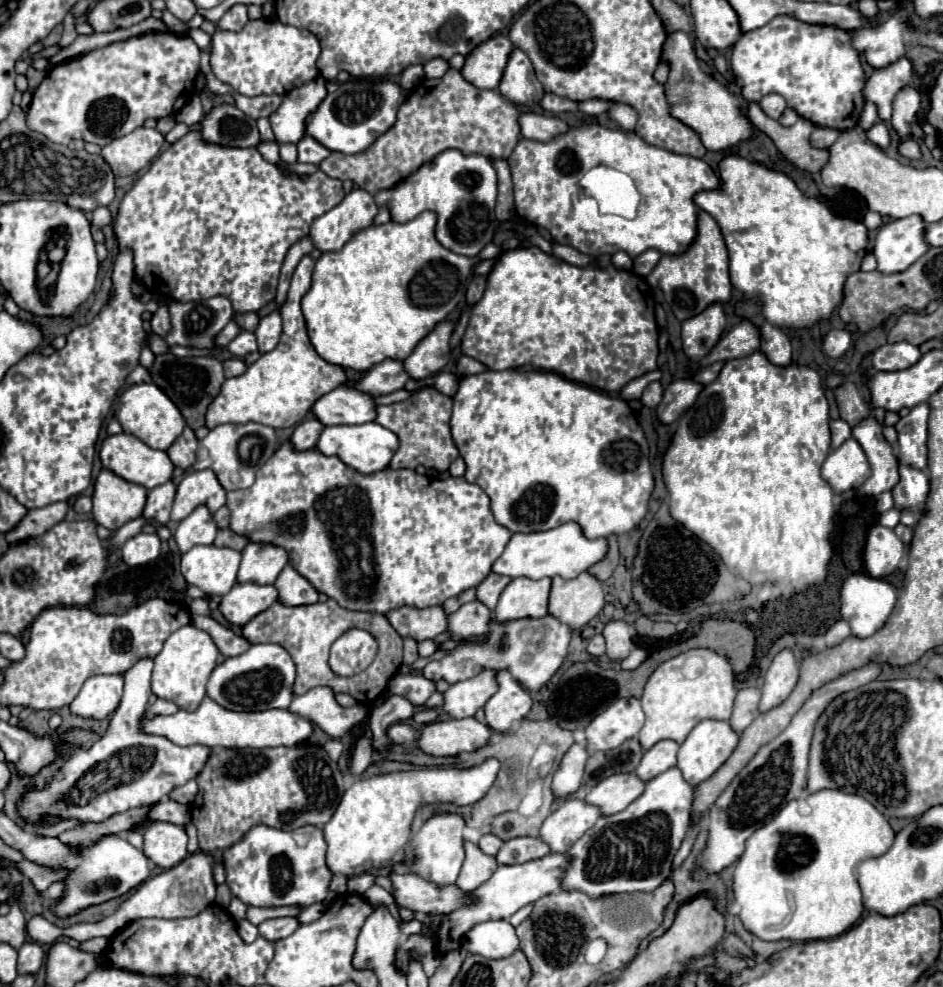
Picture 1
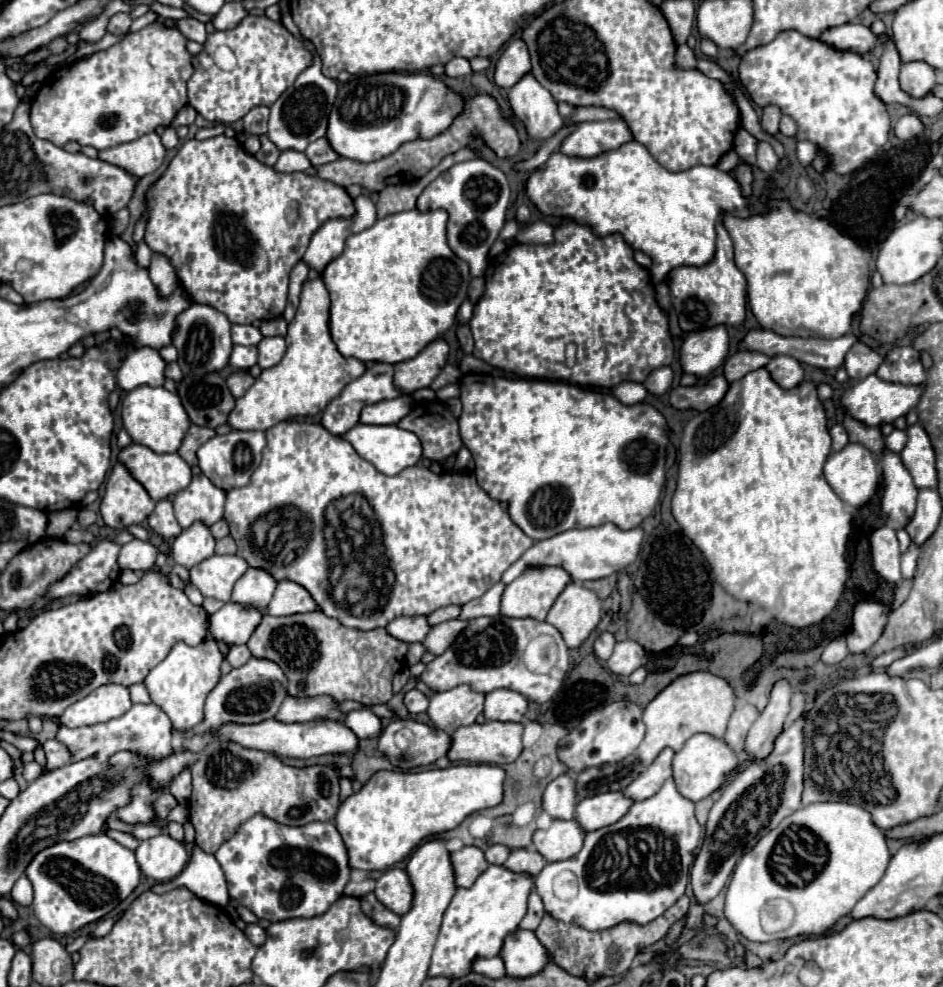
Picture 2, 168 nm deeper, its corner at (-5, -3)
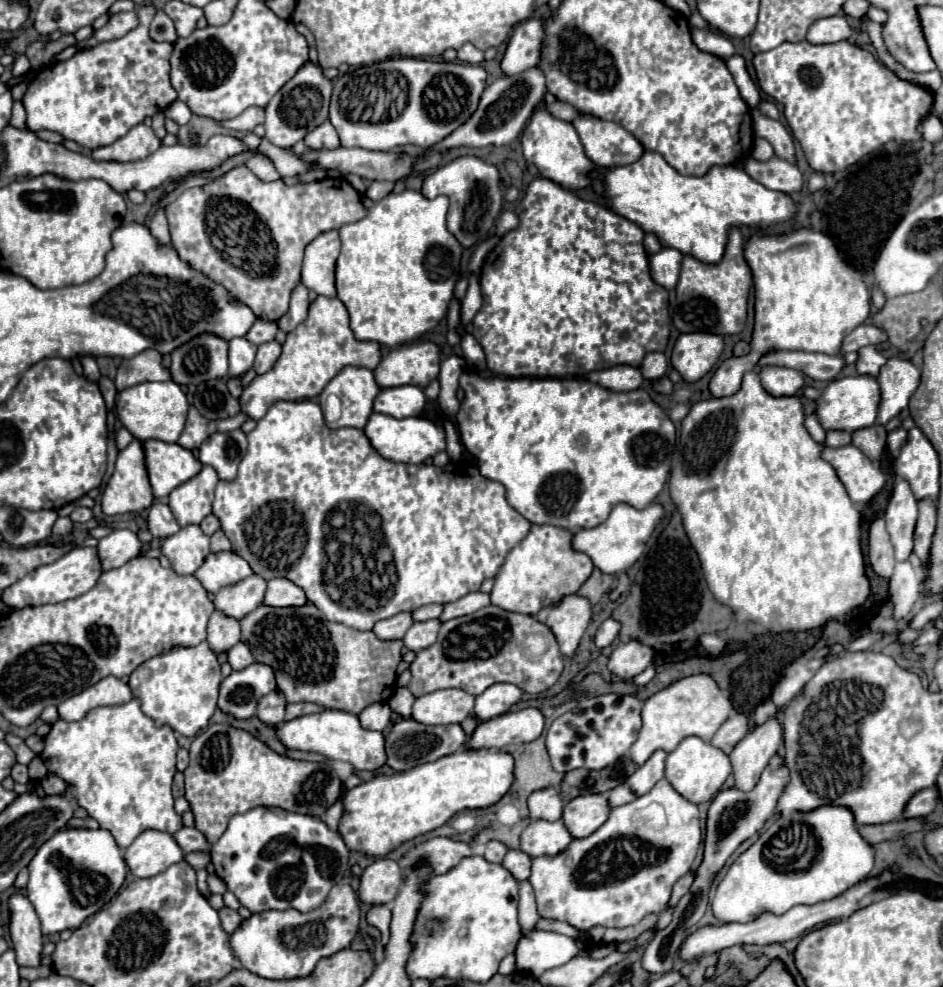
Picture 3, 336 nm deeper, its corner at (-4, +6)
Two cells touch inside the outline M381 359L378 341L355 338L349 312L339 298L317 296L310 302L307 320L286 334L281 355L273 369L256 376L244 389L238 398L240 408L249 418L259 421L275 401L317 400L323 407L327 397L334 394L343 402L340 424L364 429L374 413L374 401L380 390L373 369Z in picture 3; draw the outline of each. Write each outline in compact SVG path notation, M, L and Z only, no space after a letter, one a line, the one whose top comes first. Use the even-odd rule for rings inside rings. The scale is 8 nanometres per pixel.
M317 296L310 302L309 314L305 322L286 334L282 352L271 371L256 376L244 389L240 398L240 408L249 418L259 421L266 415L275 401L317 400L327 383L347 366L373 370L382 359L378 341L355 338L350 327L350 316L339 298Z
M347 366L327 383L323 392L318 395L317 401L323 407L329 395L337 395L343 402L340 424L364 429L369 417L374 413L374 401L379 390L373 370Z

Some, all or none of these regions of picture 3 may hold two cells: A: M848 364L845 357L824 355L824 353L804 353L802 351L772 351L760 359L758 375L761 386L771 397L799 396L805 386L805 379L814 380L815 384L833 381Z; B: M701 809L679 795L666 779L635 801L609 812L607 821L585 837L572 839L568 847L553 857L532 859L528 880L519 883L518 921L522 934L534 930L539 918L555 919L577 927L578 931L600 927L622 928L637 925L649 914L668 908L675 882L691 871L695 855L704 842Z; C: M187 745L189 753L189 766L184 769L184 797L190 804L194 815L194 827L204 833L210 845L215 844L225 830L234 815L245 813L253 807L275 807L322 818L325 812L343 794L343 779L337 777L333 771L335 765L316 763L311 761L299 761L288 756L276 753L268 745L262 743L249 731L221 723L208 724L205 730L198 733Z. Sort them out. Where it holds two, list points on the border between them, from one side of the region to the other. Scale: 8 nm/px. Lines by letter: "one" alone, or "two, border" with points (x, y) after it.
A: two, border (759, 369), (766, 365), (788, 366), (798, 370), (805, 378)
B: two, border (528, 880), (534, 899), (540, 917)
C: one

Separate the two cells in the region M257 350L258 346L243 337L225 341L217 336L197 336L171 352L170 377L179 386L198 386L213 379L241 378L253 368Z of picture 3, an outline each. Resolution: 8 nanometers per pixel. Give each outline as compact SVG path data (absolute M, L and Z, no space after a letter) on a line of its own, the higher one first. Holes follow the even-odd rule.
M217 336L194 337L170 355L170 377L179 386L198 386L213 379L227 379L228 341Z
M240 337L228 341L228 376L241 378L253 368L258 346Z

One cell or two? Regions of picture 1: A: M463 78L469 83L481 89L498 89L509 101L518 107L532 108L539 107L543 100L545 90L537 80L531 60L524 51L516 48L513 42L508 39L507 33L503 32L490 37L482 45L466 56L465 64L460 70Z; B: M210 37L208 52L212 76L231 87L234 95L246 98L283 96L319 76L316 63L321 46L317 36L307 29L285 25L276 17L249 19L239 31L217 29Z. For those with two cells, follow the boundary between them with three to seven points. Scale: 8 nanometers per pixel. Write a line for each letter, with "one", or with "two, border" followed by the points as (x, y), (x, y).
A: two, border (515, 47), (504, 66), (502, 76), (497, 85), (498, 88)
B: one

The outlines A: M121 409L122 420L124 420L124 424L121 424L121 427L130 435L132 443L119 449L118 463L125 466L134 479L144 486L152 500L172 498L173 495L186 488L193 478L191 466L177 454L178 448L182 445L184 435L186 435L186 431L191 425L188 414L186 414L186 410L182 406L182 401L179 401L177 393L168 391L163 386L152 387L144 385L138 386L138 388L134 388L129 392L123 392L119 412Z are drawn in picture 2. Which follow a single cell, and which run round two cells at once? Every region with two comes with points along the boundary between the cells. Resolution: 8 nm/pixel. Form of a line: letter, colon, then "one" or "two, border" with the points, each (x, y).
A: two, border (132, 443), (141, 443), (160, 453), (176, 453)

